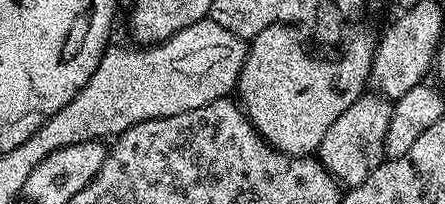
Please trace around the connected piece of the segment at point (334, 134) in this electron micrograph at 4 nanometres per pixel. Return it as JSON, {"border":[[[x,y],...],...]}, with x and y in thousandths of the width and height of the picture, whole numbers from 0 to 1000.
{"border":[[[820,451],[804,490],[796,490],[796,510],[787,510],[787,529],[778,529],[778,549],[769,549],[769,569],[760,569],[760,588],[751,588],[751,608],[742,608],[733,667],[724,667],[715,784],[728,809],[744,873],[764,897],[766,917],[789,922],[813,902],[813,882],[831,863],[836,828],[865,789],[863,691],[867,686],[867,627],[876,618],[879,564],[881,500],[874,485],[843,451]]]}

